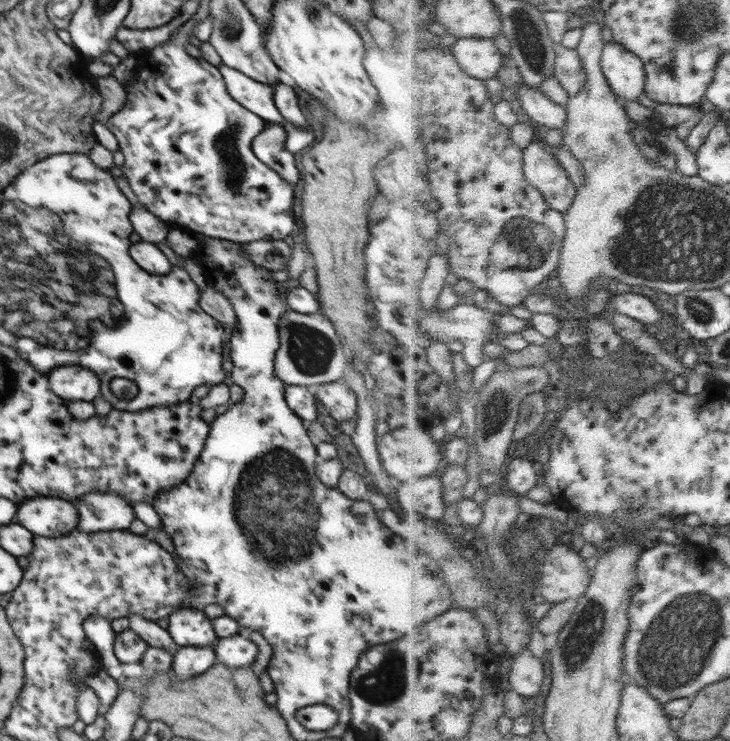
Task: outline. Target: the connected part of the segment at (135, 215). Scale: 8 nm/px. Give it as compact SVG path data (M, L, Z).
M142 204L131 206L129 217L142 241L158 245L166 240L170 228Z

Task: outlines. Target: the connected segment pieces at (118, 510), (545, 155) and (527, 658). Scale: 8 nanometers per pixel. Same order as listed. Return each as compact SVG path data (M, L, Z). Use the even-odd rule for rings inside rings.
M90 492L77 499L80 532L128 529L135 520L133 507L120 494Z
M537 139L525 149L525 173L548 199L550 206L567 213L577 200L578 186L561 159Z
M526 650L513 658L510 681L513 690L526 697L536 697L544 684L545 659Z

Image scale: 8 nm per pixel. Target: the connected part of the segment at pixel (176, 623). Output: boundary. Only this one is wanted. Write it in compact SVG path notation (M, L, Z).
M196 608L176 609L168 620L167 631L180 647L213 646L218 641L210 618Z

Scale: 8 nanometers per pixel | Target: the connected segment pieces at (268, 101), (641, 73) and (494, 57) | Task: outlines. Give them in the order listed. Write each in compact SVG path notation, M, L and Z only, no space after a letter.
M220 63L217 67L224 78L228 94L238 104L263 118L266 122L279 124L284 122L284 117L274 104L273 87L262 84L262 82L258 82L224 63Z
M615 40L607 43L603 66L621 102L642 100L647 94L648 73L644 60Z
M482 37L461 38L453 46L462 68L484 81L496 78L504 66L505 55L495 39Z

